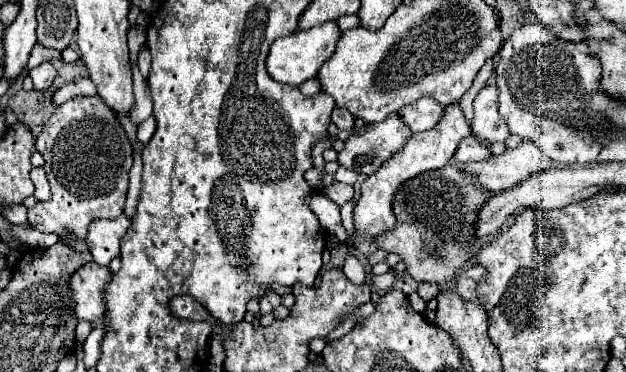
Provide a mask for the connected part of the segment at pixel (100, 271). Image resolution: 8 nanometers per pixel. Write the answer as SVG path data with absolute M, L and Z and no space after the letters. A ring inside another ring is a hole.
M94 261L80 267L72 275L72 291L76 301L76 317L98 325L106 313L106 285L112 281L112 271L108 267L96 265Z

